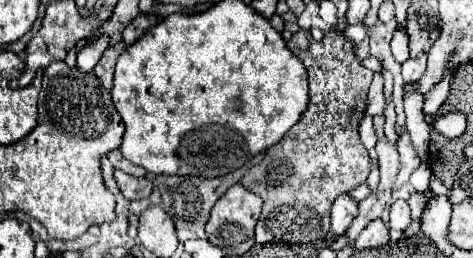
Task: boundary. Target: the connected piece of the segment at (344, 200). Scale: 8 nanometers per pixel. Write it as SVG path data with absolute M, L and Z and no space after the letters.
M350 194L338 196L336 202L332 204L330 232L336 234L336 236L344 234L356 216L358 216L358 202Z

